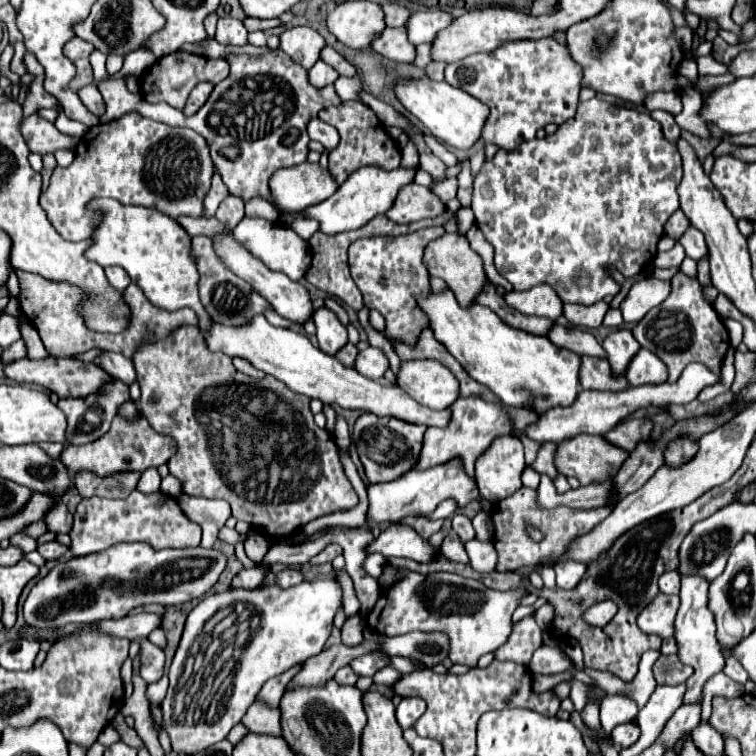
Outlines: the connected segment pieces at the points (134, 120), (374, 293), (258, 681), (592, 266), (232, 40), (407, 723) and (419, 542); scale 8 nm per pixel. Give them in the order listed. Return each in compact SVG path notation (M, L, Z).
M137 111L91 127L75 149L75 161L69 167L57 167L47 191L41 195L43 211L55 231L67 241L83 241L91 235L99 217L85 209L93 197L113 197L125 205L143 205L163 211L177 219L179 215L203 217L203 199L211 187L213 163L209 145L193 129L171 127L145 119Z
M429 227L399 237L367 237L349 247L351 277L363 293L365 307L379 311L385 317L387 339L401 341L405 345L417 345L421 331L429 327L429 317L417 305L417 297L423 297L431 291L431 275L423 263L423 253L427 243L441 235L445 235L443 227Z
M335 573L321 575L313 581L303 581L289 589L273 585L267 589L229 589L225 593L207 595L185 621L179 647L169 667L169 691L161 703L163 729L171 739L173 751L195 755L197 751L223 741L253 705L255 695L265 681L321 653L341 601L343 593Z
M591 99L591 101L579 103L577 115L573 119L569 119L567 123L561 123L559 129L553 135L547 135L543 139L525 141L515 151L497 151L495 157L481 167L481 171L479 171L477 179L475 179L471 207L473 207L473 213L475 213L477 227L483 231L485 239L495 249L495 267L497 267L497 271L517 291L525 291L525 289L531 289L533 285L547 283L547 285L551 285L555 289L557 297L563 303L593 305L593 303L601 301L607 295L613 297L619 291L619 283L607 271L609 267L615 267L625 277L633 277L633 275L641 273L653 261L653 255L657 253L657 241L663 235L663 223L669 219L669 215L675 209L679 209L679 195L677 195L679 181L681 181L681 155L677 151L677 145L669 143L663 137L661 125L657 121L653 121L649 113L639 113L635 109L617 107L617 105L601 101L601 99Z
M221 17L217 21L215 39L223 45L245 45L247 43L247 29L243 21L233 17Z
M403 697L397 705L397 723L407 729L413 727L415 719L421 717L425 711L425 701L421 697Z
M393 525L385 531L381 531L381 535L367 547L369 553L377 551L383 557L409 557L421 563L427 563L429 559L433 559L433 555L439 553L437 547L433 547L429 541L423 541L411 527L407 525Z

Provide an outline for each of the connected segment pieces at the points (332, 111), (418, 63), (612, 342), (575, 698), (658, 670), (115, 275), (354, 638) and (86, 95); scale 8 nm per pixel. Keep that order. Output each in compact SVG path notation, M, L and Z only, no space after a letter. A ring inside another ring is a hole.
M341 101L339 105L323 109L319 113L319 117L325 123L333 125L339 131L339 137L341 137L341 143L337 145L337 149L329 153L329 173L333 175L333 181L337 185L341 185L347 179L349 173L353 173L361 167L367 167L367 165L385 167L385 171L399 167L401 151L397 149L395 141L385 133L383 123L375 117L375 113L367 105L363 105L359 101ZM389 139L391 139L391 147L387 147Z
M420 44L416 46L417 55L413 59L415 67L425 67L431 61L431 44Z
M615 329L603 341L603 349L607 351L611 369L619 375L625 373L631 357L637 353L637 349L641 349L641 345L637 343L637 339L629 329Z
M569 679L567 683L569 683L569 687L571 687L569 699L573 701L575 709L581 711L581 709L585 707L585 703L587 703L587 685L581 683L581 681L577 681L577 679Z
M661 655L653 665L653 673L657 685L679 685L691 677L693 667L683 665L677 655Z
M107 267L107 269L105 269L105 275L107 275L109 283L111 283L117 291L123 291L123 289L131 283L129 275L127 275L125 271L121 271L121 267Z
M359 614L353 615L353 617L347 617L343 629L341 629L343 643L345 645L351 645L351 647L355 647L357 643L361 643L364 639L362 635L364 627L365 617L361 617Z
M95 83L85 85L77 95L81 97L83 105L85 105L93 115L101 117L101 115L105 113L105 101L103 101L103 97L101 97L101 93L99 93L99 89L97 89Z

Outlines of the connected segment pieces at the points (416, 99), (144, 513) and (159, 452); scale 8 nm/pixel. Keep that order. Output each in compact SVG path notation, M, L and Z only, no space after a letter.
M399 79L395 93L397 93L399 101L403 103L403 107L409 113L413 113L427 127L427 131L433 137L437 137L445 145L459 149L459 151L467 151L477 143L477 139L481 137L481 131L485 127L485 119L489 117L489 109L485 105L481 105L477 99L469 97L461 89L451 87L445 81L437 83L431 79L419 79L419 81Z
M135 489L127 499L81 499L73 515L73 527L69 531L69 537L69 551L79 557L99 553L119 541L145 541L155 549L197 547L201 542L201 527L187 519L179 503L165 493L141 493Z
M117 417L113 419L111 429L101 439L87 445L67 445L61 453L61 461L67 465L71 477L81 469L95 471L103 477L117 471L145 471L147 467L159 467L167 463L175 451L175 441L171 437L155 433L145 417L139 417L135 421L125 421Z

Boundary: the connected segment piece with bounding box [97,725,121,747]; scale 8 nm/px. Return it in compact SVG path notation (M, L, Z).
M107 725L107 727L105 727L105 731L101 731L101 735L99 735L99 739L97 739L97 741L99 741L101 745L109 747L109 745L117 743L119 739L121 739L121 737L119 737L119 733L117 733L117 731L115 731L111 725Z

